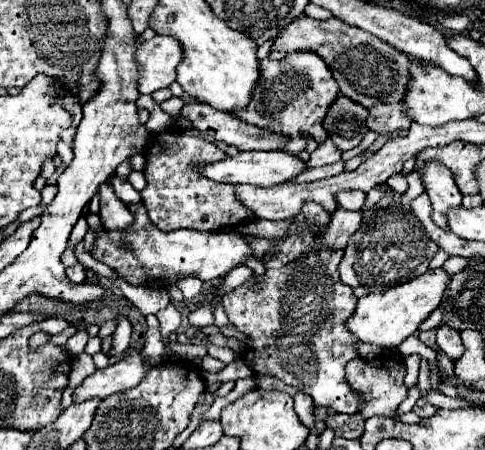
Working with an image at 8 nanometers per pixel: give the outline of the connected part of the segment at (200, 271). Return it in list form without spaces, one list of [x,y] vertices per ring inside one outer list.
[[[131,205],[135,221],[129,231],[105,231],[97,237],[93,257],[109,267],[113,267],[131,285],[145,285],[147,279],[179,279],[179,277],[199,277],[201,281],[213,281],[225,277],[233,267],[245,265],[253,257],[253,249],[247,235],[239,231],[195,231],[195,229],[175,229],[161,231],[149,219],[143,205]]]

